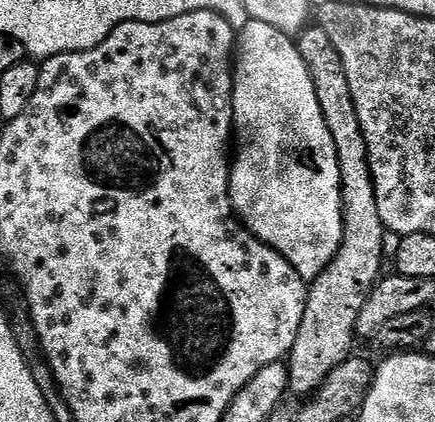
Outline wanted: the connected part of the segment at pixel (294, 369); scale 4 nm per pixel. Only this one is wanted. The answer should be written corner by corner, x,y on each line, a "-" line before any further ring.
311,25
304,29
296,40
296,45
298,50
301,51
301,57
304,59
305,65
309,68
309,75
313,81
314,90
317,93
317,101
321,106
322,118
325,119
326,127
329,129
329,135
333,135
333,147
337,147
337,167
341,171
341,203
343,204
343,234
341,235
339,250
336,251
334,259
327,264
325,271
321,271
321,275
310,282
307,291
307,302
305,303
305,315
301,315
301,327
297,331
297,339
293,339
293,347
285,361
290,392
292,394
296,393
296,395
299,396
296,398
306,399
314,395
314,393
323,386
323,381
329,379
329,375
333,371
337,371
337,367
341,367
341,363
345,363
347,358
352,356
354,349
351,348
354,347
355,341
357,342
357,334
355,332
355,328
357,327
357,315
361,315
361,307
365,307
365,299
369,299
369,295
381,280
381,274
384,272
384,270
382,271
383,244
389,240
389,234
387,230
384,229
383,224
381,223
381,215
377,211
377,193
373,187
373,175
371,174
371,168
369,167
369,151
367,150
367,144
365,143
365,135
361,131
360,120
357,118
356,107
353,106
352,92
349,88
349,79
346,78
344,63
342,63
341,57
337,53
337,49
333,47
329,35
326,35
324,29
318,25

